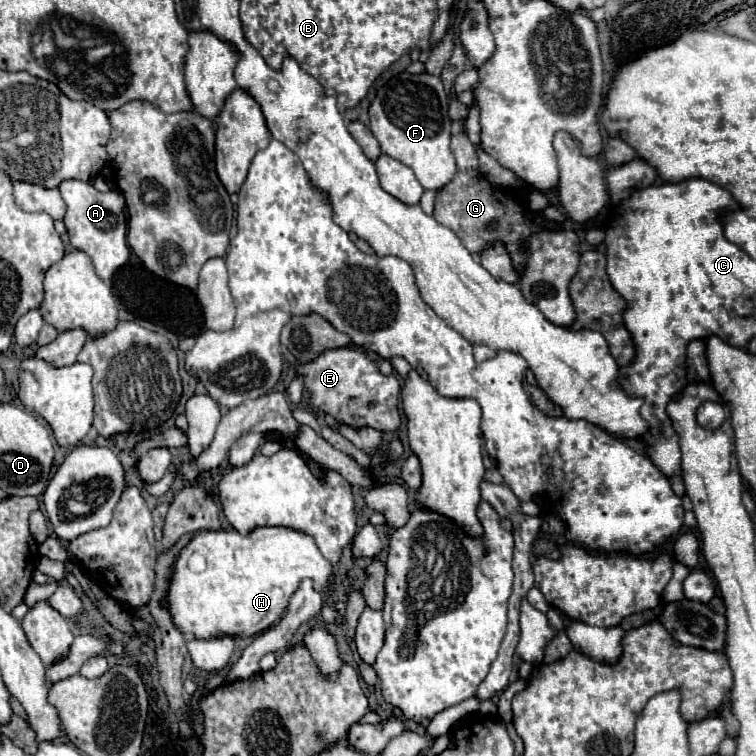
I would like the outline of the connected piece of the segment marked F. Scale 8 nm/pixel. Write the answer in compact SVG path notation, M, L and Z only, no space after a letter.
M402 72L394 76L384 88L378 90L368 114L370 130L380 142L382 152L412 168L424 190L442 190L456 176L458 166L450 150L448 94L444 92L438 76L426 72Z

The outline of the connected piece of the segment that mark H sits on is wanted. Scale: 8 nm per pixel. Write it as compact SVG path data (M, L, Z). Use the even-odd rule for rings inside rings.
M260 526L250 530L246 536L236 530L202 530L180 552L170 582L168 606L174 624L182 634L192 634L196 638L254 636L280 620L290 604L290 596L298 590L304 578L314 580L314 588L324 594L332 590L336 578L336 566L318 552L314 538L306 532L284 526Z

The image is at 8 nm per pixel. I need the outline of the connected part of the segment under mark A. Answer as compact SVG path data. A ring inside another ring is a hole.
M66 180L60 184L58 190L68 208L64 216L64 224L68 228L70 244L92 258L96 274L102 280L112 278L130 258L130 246L126 242L128 220L124 214L124 206L126 206L124 196L118 190L98 192L92 186L92 182L80 182L80 180Z

